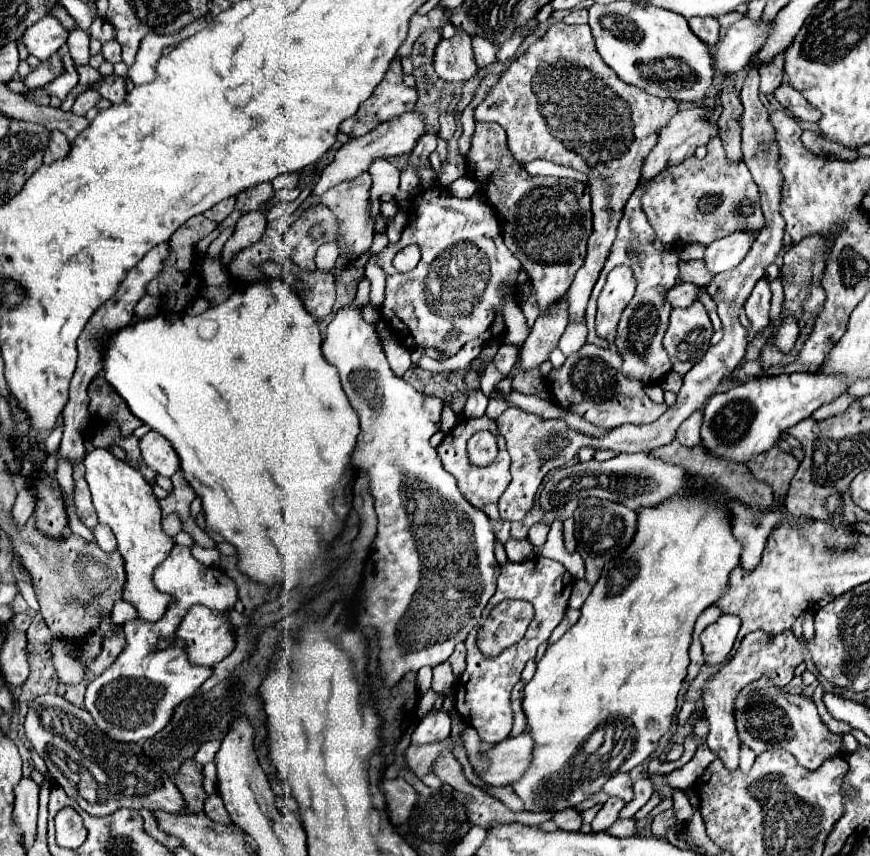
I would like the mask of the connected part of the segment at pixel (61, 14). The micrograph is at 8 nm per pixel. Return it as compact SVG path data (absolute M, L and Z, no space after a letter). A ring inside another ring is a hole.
M64 6L54 8L54 10L52 10L52 14L54 14L54 16L60 20L60 24L62 24L62 26L66 26L66 30L68 30L68 32L72 32L72 30L74 30L76 22L70 18L70 14L64 10Z

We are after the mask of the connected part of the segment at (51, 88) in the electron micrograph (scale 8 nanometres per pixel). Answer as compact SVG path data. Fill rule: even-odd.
M66 44L60 48L60 54L62 54L62 58L64 58L66 74L60 76L60 78L56 78L54 82L46 84L44 88L32 90L31 93L34 96L40 97L44 94L50 94L50 96L52 96L52 94L54 94L54 96L58 96L60 100L64 100L66 94L78 84L78 74L76 74L76 70L74 70L74 62L72 62L72 58L70 58L70 54L68 54L68 46L66 46Z

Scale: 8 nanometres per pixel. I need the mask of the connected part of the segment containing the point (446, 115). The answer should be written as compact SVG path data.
M442 108L442 112L440 112L440 132L438 132L438 134L440 134L444 140L450 140L450 138L454 136L454 130L456 130L454 114L452 114L450 110Z

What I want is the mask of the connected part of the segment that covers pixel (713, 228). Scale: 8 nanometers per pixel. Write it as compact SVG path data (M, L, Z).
M720 138L710 140L708 154L702 160L692 156L678 166L664 168L644 192L642 210L666 246L686 246L692 242L708 246L736 230L758 234L764 228L758 186L744 162L730 164L726 160Z

